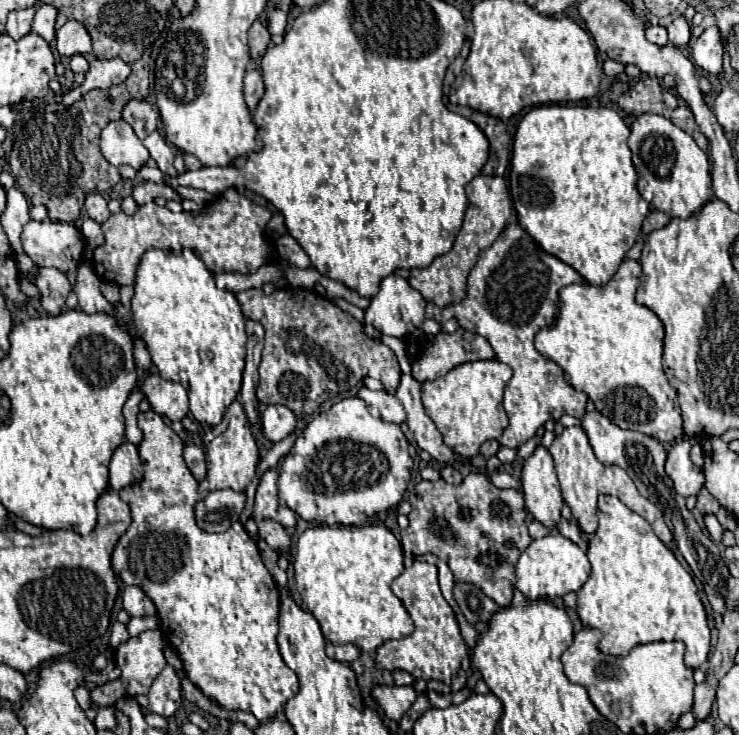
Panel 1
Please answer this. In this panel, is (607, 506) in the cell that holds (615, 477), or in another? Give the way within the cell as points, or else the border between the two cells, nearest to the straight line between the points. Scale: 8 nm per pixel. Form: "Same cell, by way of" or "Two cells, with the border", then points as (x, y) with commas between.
Two cells, with the border (596, 532), (598, 528), (598, 518), (596, 515), (597, 498), (600, 495), (611, 495), (620, 498), (620, 501), (634, 511), (634, 513)

